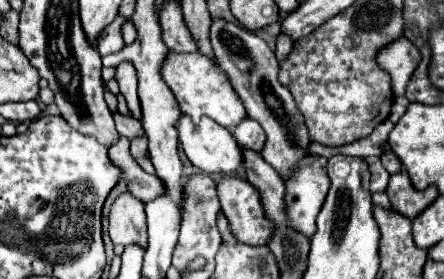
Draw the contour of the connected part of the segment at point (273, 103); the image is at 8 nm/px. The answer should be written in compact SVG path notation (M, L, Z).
M212 20L210 42L218 66L222 66L222 70L228 74L234 90L238 92L238 96L246 106L248 116L256 120L268 136L266 148L262 150L262 158L280 174L282 180L290 180L296 172L296 164L310 156L308 148L312 140L308 136L304 116L296 108L290 90L278 80L280 66L276 54L268 48L268 44L260 36L252 34L250 30L238 24L230 24L224 20Z

